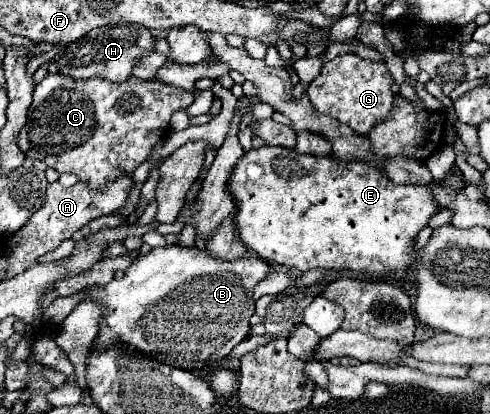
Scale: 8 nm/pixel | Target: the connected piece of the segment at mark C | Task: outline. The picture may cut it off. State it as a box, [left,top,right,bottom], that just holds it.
[17,73,191,189]

